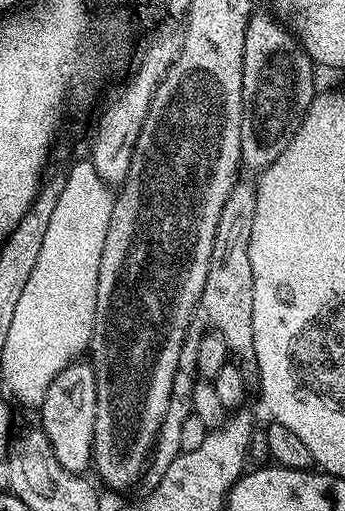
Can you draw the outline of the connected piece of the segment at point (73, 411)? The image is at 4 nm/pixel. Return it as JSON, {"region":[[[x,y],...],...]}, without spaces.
{"region":[[[79,359],[67,366],[47,387],[38,411],[40,426],[50,438],[54,455],[62,467],[72,474],[87,472],[91,466],[94,420],[97,417],[97,378],[91,362]]]}

